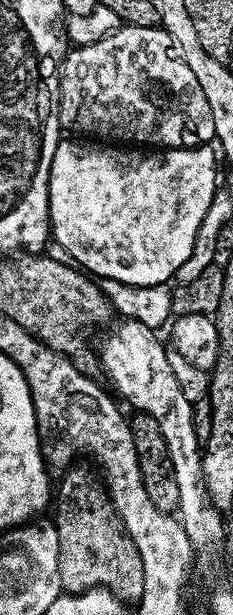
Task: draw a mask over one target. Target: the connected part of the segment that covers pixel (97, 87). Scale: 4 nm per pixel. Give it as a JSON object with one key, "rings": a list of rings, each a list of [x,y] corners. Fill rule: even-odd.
{"rings":[[[123,24],[99,42],[71,48],[58,74],[58,124],[63,130],[71,129],[74,135],[109,139],[114,143],[137,143],[142,147],[155,141],[158,147],[193,149],[215,140],[212,107],[204,99],[204,87],[196,83],[196,75],[192,75],[188,63],[184,63],[161,27]]]}

